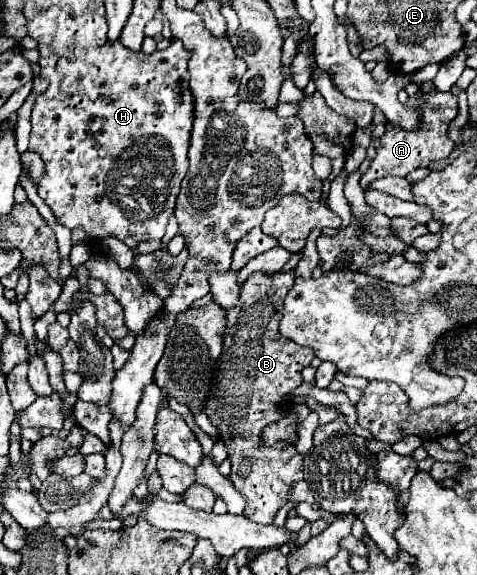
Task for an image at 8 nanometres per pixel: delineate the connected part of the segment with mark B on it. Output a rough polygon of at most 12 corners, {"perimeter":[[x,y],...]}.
{"perimeter":[[290,270],[250,274],[226,310],[204,412],[274,522],[304,454],[262,444],[312,350],[278,334]]}

